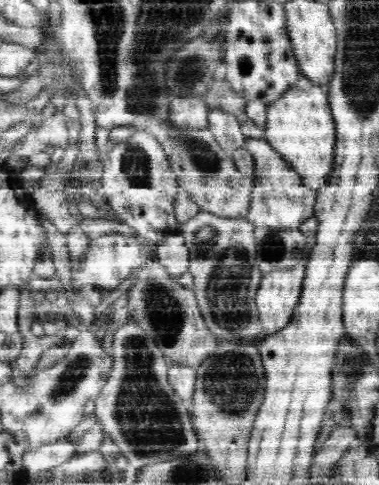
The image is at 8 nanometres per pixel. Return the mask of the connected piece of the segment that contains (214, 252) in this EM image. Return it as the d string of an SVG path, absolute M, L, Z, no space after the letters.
M204 210L182 224L190 256L188 269L194 275L193 291L208 329L218 339L250 341L264 330L255 301L263 273L257 264L254 231L254 224L246 217L217 216Z

